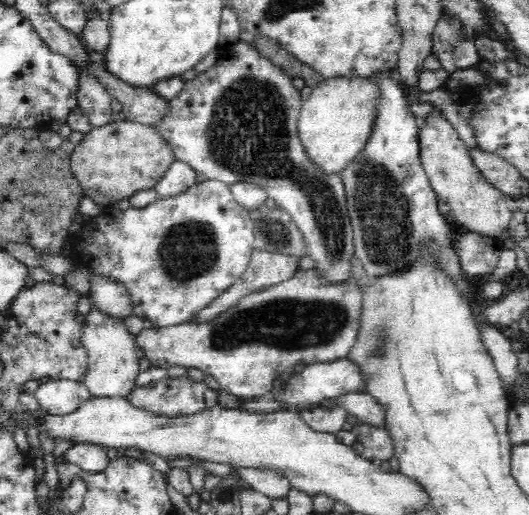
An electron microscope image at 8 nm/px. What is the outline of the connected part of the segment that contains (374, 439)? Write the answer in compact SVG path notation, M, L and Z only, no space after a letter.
M359 422L359 425L350 430L339 430L335 433L337 438L350 445L354 442L361 443L372 450L372 456L378 460L390 460L394 456L394 447L392 446L392 439L388 431L379 426L372 426L365 422Z

